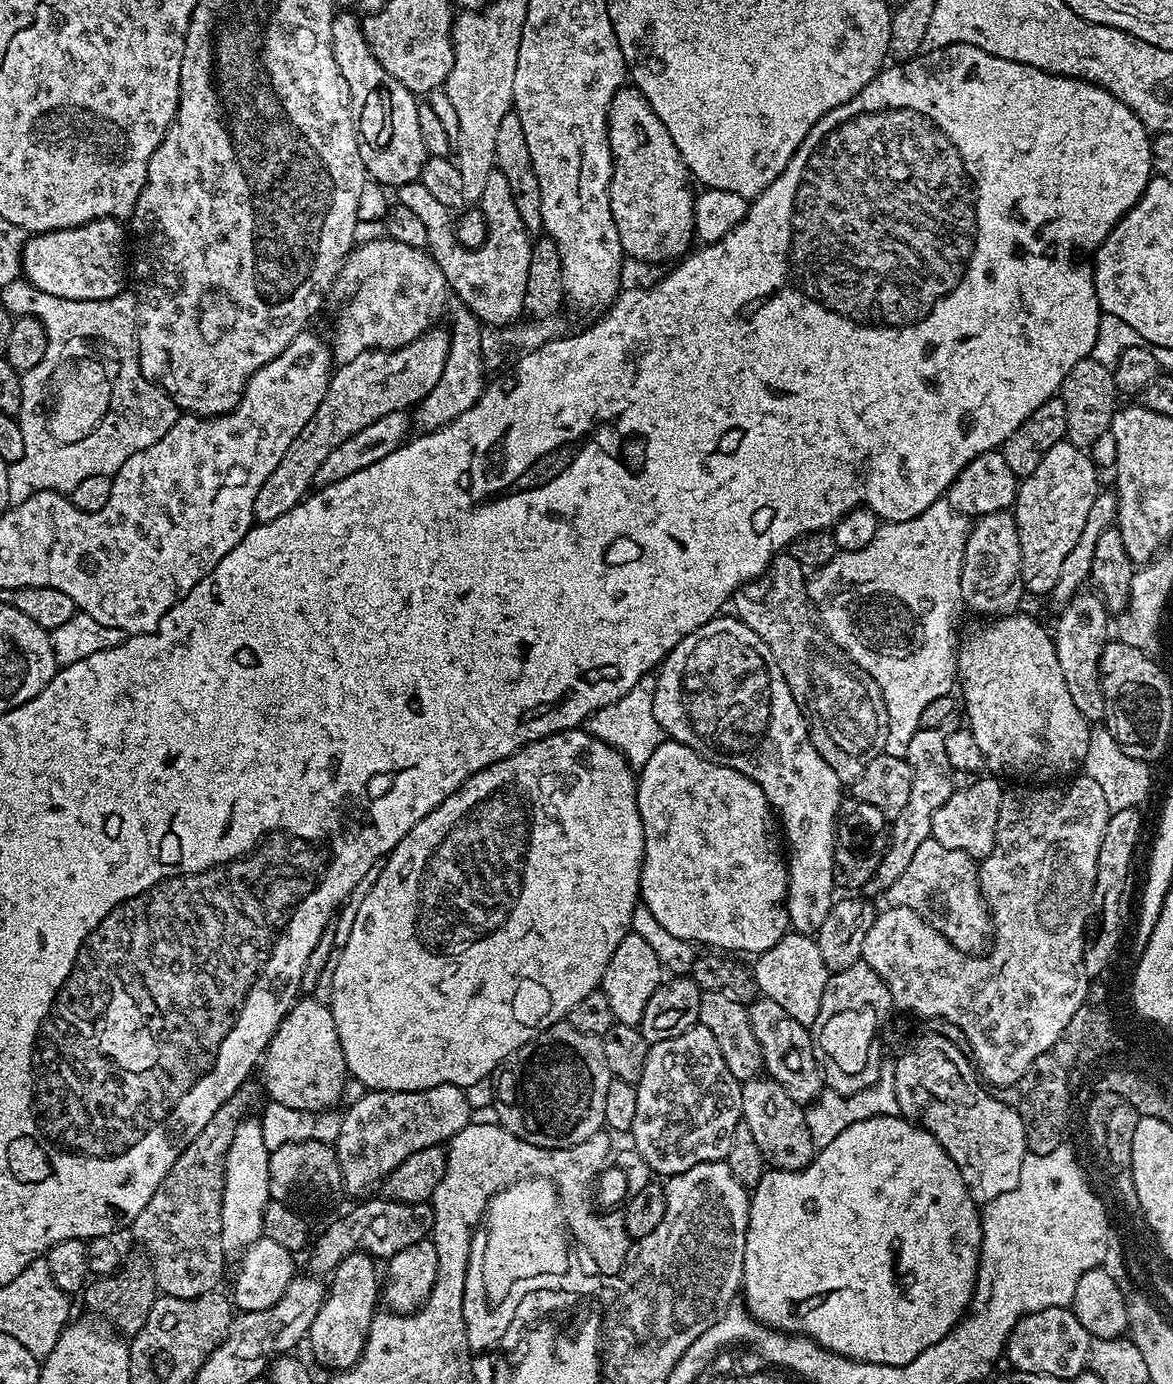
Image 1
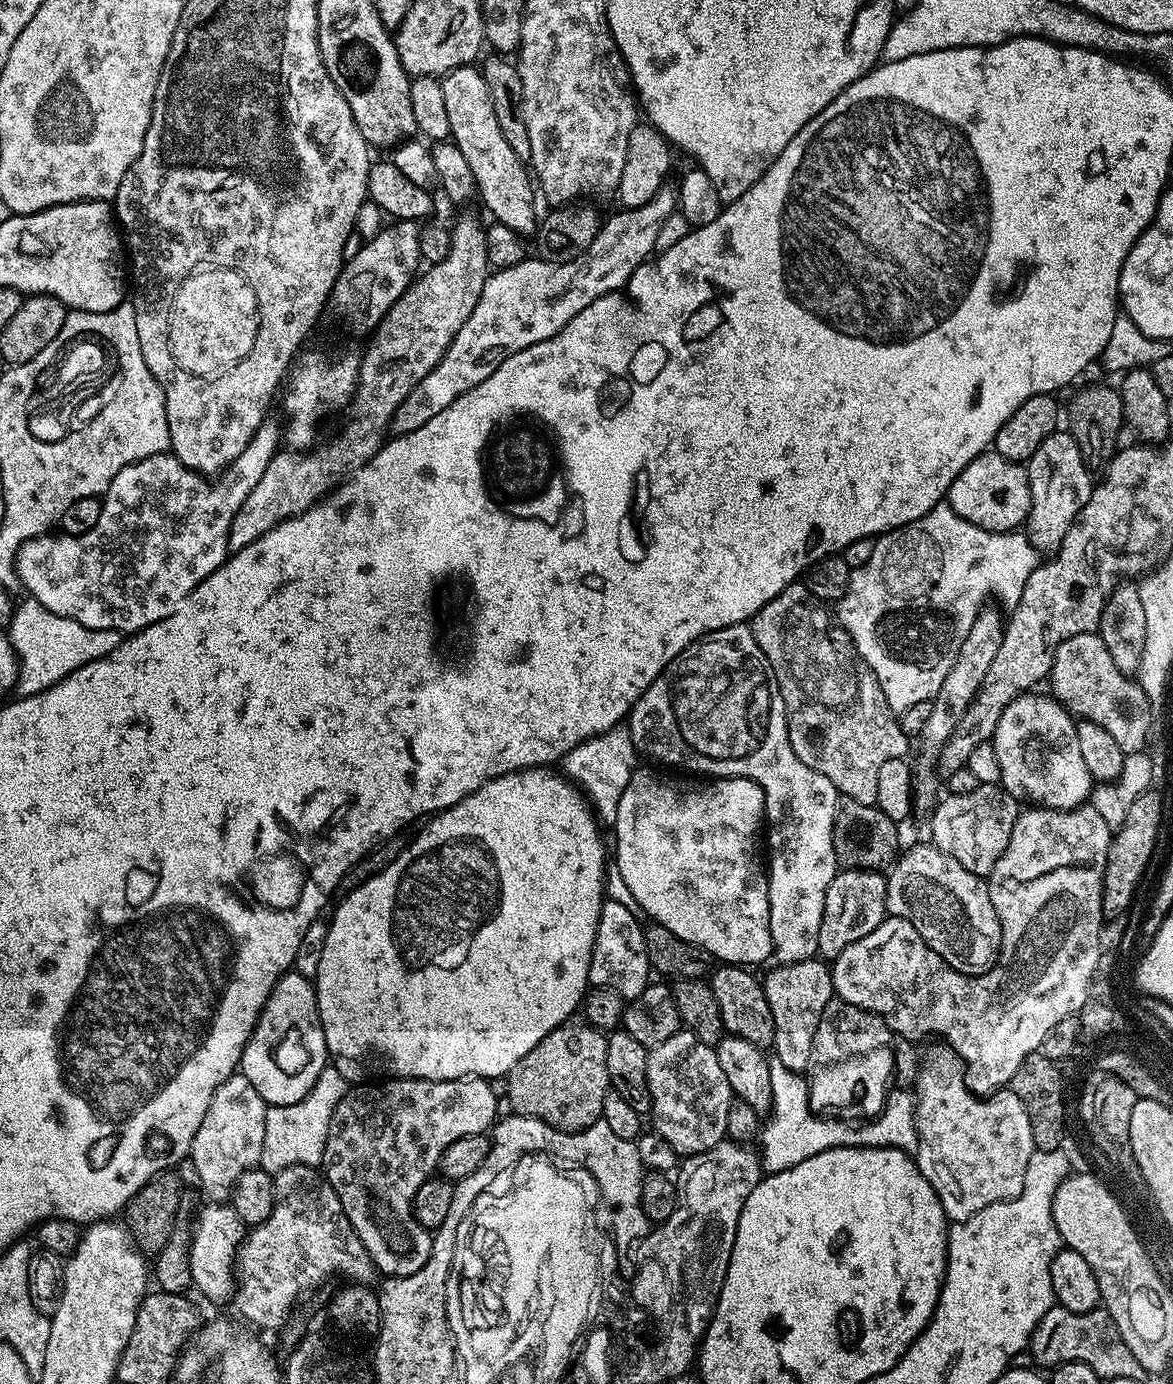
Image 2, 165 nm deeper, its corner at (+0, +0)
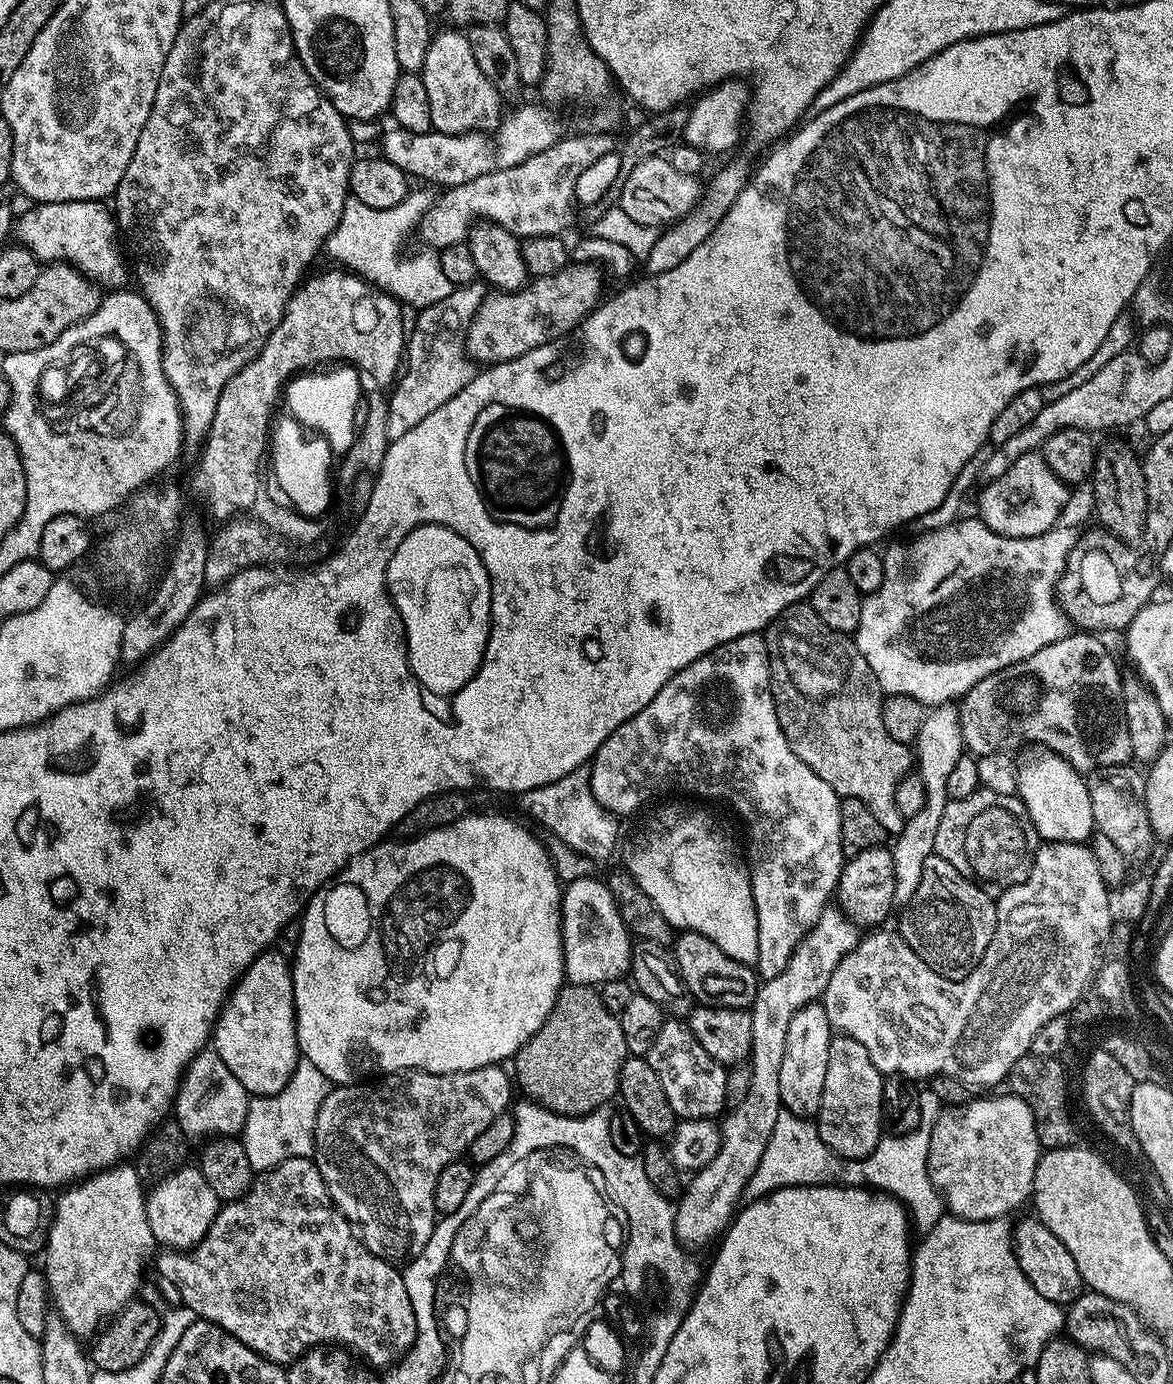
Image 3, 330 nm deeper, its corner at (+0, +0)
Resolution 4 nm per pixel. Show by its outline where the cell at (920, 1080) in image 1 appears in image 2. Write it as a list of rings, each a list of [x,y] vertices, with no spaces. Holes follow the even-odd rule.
[[[946,1042],[936,1045],[924,1052],[920,1071],[914,1085],[916,1098],[916,1134],[918,1143],[914,1159],[918,1170],[938,1194],[942,1210],[949,1221],[969,1220],[978,1210],[986,1210],[994,1202],[1002,1202],[1022,1194],[1026,1178],[1026,1162],[1030,1162],[1032,1131],[1026,1106],[1011,1090],[1001,1090],[987,1098],[975,1096],[964,1081],[964,1061]]]

